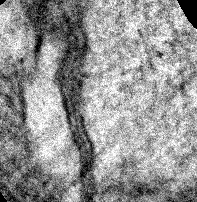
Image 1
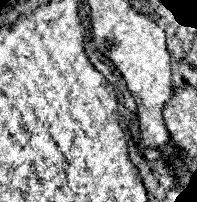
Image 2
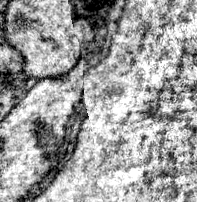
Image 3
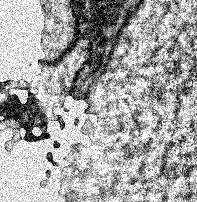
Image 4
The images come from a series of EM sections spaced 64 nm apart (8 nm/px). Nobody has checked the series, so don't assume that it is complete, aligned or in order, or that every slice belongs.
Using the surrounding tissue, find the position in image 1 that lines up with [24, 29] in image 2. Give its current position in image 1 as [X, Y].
[155, 194]

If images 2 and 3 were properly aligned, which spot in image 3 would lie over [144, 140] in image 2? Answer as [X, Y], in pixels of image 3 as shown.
[100, 28]

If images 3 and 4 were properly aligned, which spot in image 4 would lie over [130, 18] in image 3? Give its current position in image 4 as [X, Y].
[132, 33]

